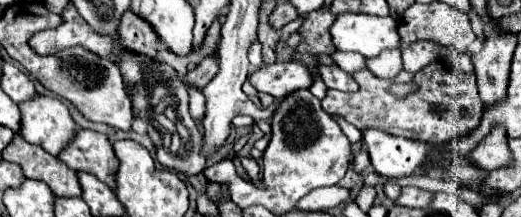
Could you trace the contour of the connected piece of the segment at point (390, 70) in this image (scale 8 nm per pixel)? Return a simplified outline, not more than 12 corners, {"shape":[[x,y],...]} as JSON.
{"shape":[[384,49],[368,59],[368,69],[378,77],[402,71],[400,49]]}

